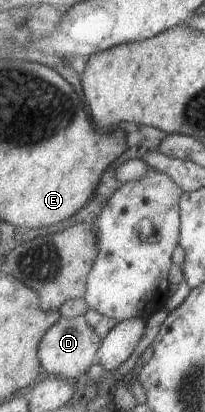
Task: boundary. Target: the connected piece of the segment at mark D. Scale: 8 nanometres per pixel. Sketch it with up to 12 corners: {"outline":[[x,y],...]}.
{"outline":[[86,316],[62,317],[41,341],[44,372],[74,381],[103,338]]}

